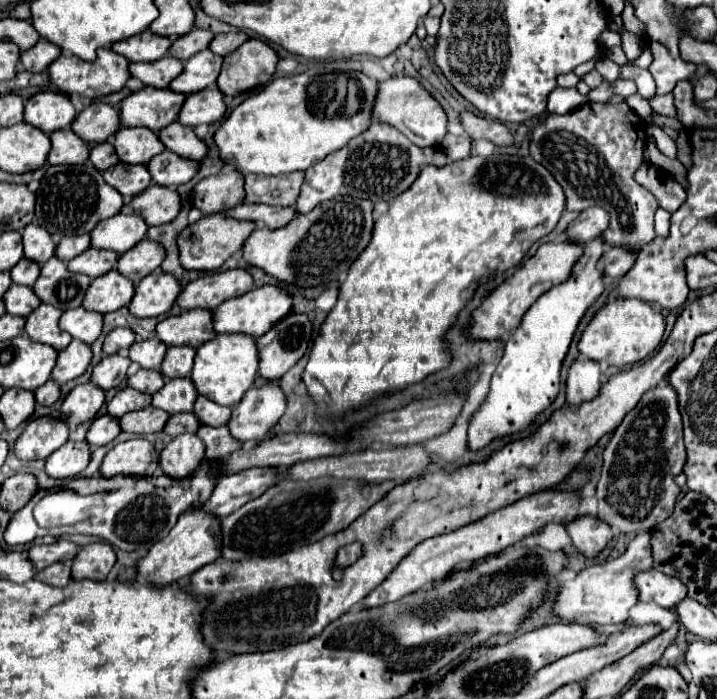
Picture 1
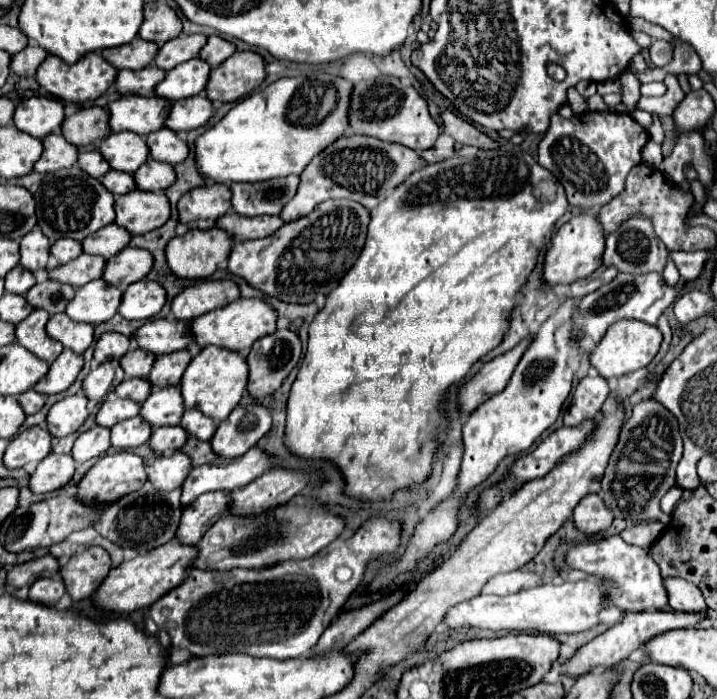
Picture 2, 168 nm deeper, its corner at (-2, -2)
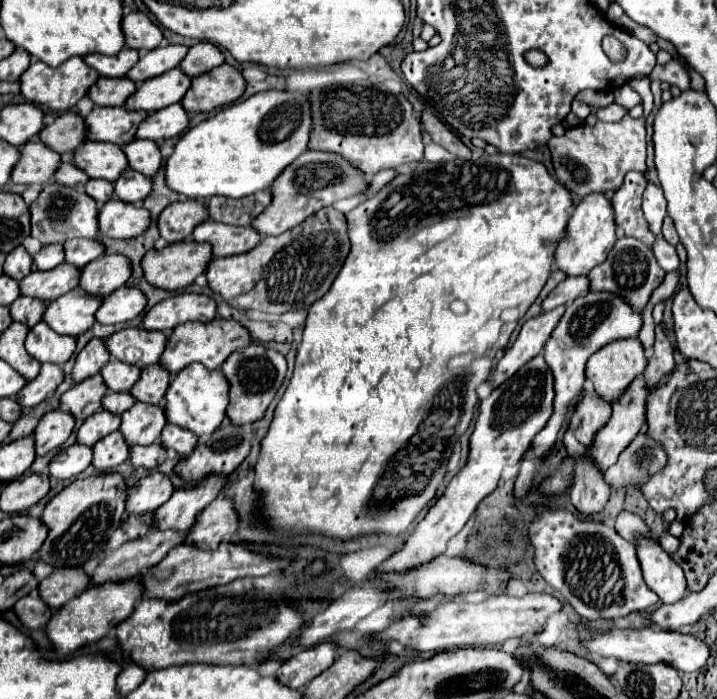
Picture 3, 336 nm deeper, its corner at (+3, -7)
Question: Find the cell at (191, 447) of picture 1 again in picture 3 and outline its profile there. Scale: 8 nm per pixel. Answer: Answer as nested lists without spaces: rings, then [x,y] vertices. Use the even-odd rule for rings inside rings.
[[[151,474],[135,482],[129,498],[125,500],[129,514],[143,514],[157,510],[173,494],[171,480],[165,474]]]

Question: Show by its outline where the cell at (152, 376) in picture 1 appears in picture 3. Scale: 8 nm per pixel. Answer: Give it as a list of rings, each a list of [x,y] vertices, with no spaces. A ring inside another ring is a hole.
[[[107,392],[103,402],[101,402],[103,410],[107,410],[111,414],[123,414],[133,404],[135,404],[135,400],[133,400],[133,396],[129,392],[111,392],[111,394]]]

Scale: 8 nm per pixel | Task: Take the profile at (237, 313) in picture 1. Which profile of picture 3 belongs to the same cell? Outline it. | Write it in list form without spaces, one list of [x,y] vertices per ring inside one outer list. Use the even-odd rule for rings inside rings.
[[[217,320],[217,322],[185,322],[181,326],[177,326],[177,330],[173,330],[167,336],[167,346],[161,354],[159,364],[169,372],[169,374],[177,374],[179,370],[183,370],[185,366],[193,364],[193,362],[201,362],[205,368],[209,370],[217,370],[225,358],[235,352],[241,350],[243,346],[247,346],[251,340],[249,332],[245,326],[241,326],[235,320]]]

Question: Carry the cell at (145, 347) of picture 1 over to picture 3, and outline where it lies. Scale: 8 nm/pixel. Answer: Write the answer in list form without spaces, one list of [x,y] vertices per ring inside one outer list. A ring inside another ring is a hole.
[[[111,360],[101,370],[105,386],[113,392],[129,392],[133,388],[133,384],[139,380],[139,374],[141,374],[141,370],[137,370],[137,366],[129,366],[129,364],[117,362],[117,360]]]

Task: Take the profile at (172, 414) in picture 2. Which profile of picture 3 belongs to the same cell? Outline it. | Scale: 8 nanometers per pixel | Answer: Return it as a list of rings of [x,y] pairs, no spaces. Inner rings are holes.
[[[135,402],[127,412],[123,412],[119,432],[125,436],[125,442],[129,446],[135,444],[149,446],[159,440],[161,428],[165,424],[167,424],[165,412],[159,406]]]

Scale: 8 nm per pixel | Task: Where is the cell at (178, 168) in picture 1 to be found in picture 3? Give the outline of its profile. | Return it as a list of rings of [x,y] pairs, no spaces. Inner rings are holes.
[[[125,168],[123,174],[113,182],[113,188],[119,200],[127,204],[137,204],[145,200],[147,194],[151,192],[151,180],[145,178],[143,174],[137,174],[135,170]]]

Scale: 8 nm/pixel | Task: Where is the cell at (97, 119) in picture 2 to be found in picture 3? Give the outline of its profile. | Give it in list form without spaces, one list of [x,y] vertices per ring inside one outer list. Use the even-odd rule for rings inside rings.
[[[63,112],[39,132],[39,138],[45,146],[59,154],[73,152],[85,140],[83,118],[75,112]]]

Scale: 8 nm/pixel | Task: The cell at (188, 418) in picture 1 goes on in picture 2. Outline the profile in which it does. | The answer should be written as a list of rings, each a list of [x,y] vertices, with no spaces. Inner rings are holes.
[[[180,425],[158,427],[158,429],[154,429],[154,433],[150,437],[150,447],[156,453],[172,453],[172,451],[180,449],[188,441],[188,437],[190,437],[190,433],[186,433],[186,429],[180,429]]]

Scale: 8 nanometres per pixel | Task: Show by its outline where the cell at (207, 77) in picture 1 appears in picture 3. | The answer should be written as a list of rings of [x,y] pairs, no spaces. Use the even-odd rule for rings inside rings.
[[[173,68],[165,74],[159,74],[157,78],[151,78],[135,90],[133,96],[127,98],[125,108],[127,110],[145,110],[155,112],[165,106],[171,106],[175,102],[181,102],[185,92],[191,86],[191,78],[183,74],[179,68]]]

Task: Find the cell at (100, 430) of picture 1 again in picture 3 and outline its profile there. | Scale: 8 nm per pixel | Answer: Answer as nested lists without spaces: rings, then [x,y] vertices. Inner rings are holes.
[[[73,444],[65,450],[59,450],[53,456],[49,464],[49,476],[57,480],[73,480],[91,464],[91,458],[93,458],[93,450],[89,446]]]

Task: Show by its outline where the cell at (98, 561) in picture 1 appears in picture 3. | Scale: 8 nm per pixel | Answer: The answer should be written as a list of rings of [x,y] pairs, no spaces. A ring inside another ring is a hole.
[[[57,568],[39,582],[39,598],[53,610],[81,594],[89,586],[89,576],[83,568]]]

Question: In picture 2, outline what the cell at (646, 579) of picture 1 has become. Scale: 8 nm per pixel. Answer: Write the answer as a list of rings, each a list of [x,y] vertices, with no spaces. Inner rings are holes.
[[[612,535],[596,543],[578,545],[568,553],[566,559],[574,569],[592,573],[594,577],[600,577],[606,581],[614,581],[618,587],[612,589],[608,585],[608,591],[610,591],[610,603],[616,607],[622,607],[626,611],[650,611],[650,609],[658,611],[668,607],[668,593],[666,593],[664,579],[660,575],[658,565],[652,561],[646,549],[628,545],[620,535]]]

